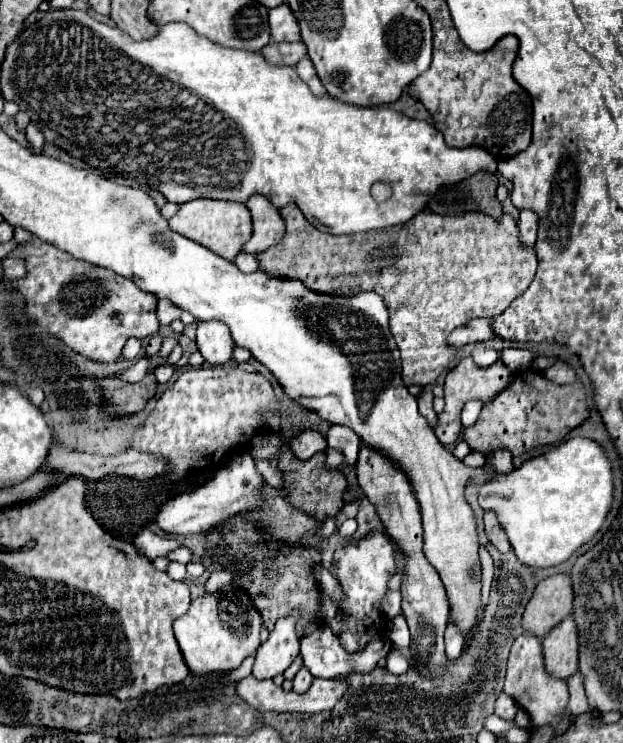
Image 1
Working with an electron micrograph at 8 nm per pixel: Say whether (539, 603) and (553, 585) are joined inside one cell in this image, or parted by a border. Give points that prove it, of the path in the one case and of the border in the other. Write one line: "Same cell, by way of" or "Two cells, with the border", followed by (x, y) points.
Same cell, by way of (542, 592)

